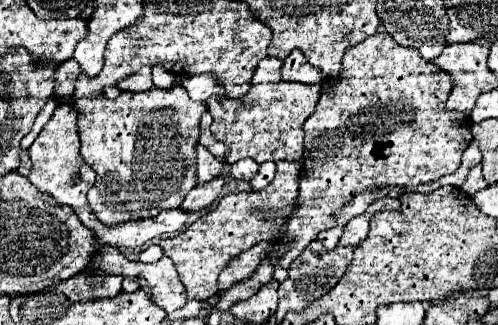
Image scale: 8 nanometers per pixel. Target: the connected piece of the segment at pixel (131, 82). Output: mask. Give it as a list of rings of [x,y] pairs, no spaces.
[[[141,67],[137,73],[125,77],[121,83],[117,83],[121,91],[149,91],[153,87],[151,83],[151,67]]]

